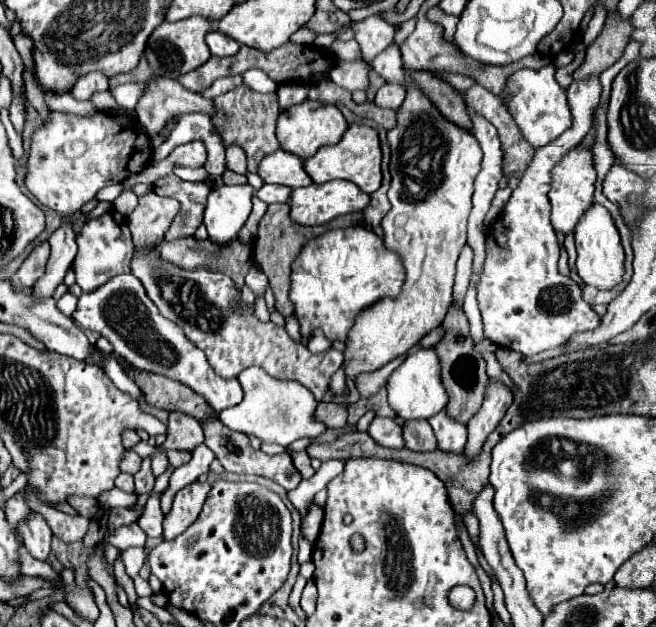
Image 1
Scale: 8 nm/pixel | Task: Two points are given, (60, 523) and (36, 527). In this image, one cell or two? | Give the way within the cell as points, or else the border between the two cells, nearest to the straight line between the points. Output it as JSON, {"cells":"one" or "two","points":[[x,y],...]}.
{"cells":"two","points":[[34,513],[41,513],[42,517],[45,517],[54,535]]}

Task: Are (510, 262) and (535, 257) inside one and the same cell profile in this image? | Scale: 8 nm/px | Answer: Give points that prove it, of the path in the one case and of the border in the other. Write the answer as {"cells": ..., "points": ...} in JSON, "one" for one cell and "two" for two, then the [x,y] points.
{"cells":"one","points":[[522,257]]}

